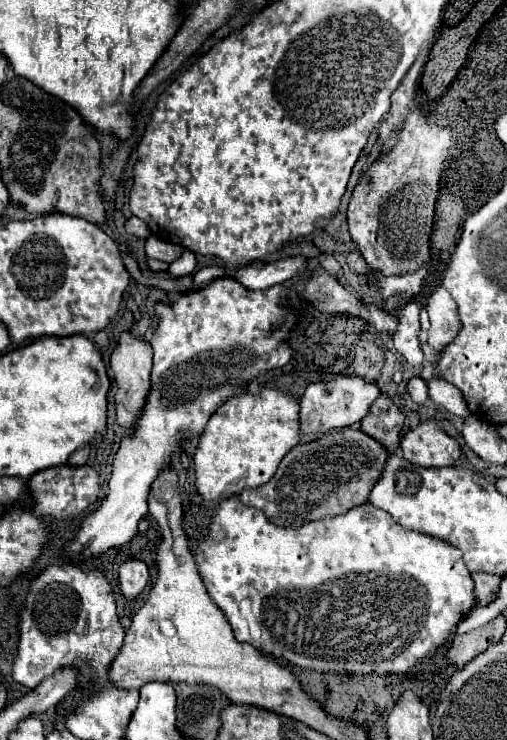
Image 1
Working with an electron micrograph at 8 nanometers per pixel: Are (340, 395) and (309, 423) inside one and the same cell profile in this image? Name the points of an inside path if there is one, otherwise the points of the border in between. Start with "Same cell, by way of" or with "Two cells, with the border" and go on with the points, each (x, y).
Same cell, by way of (326, 409)

